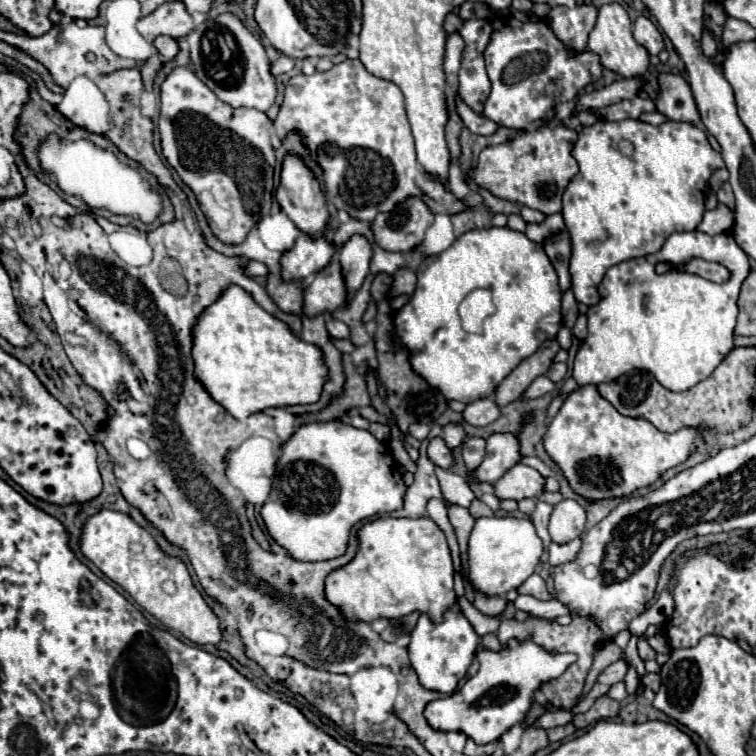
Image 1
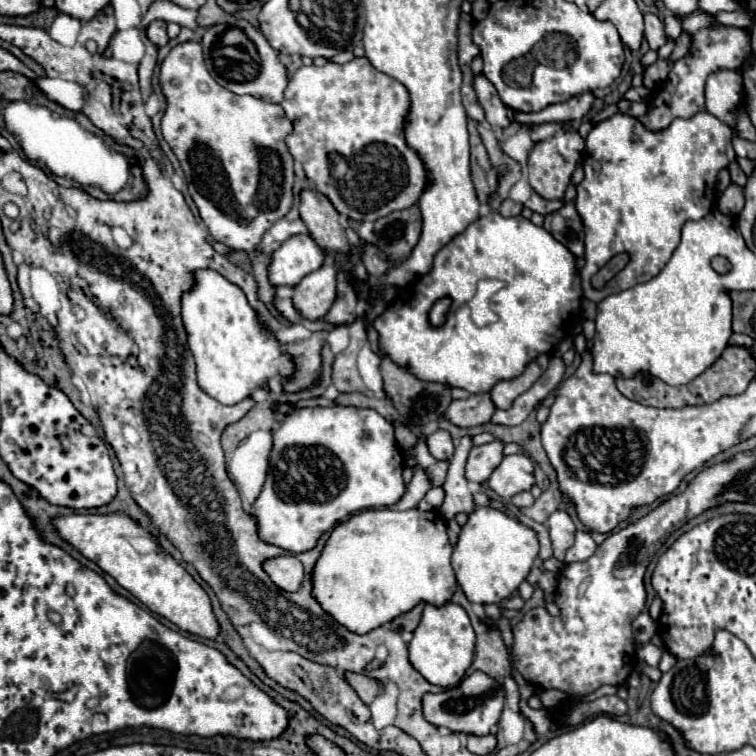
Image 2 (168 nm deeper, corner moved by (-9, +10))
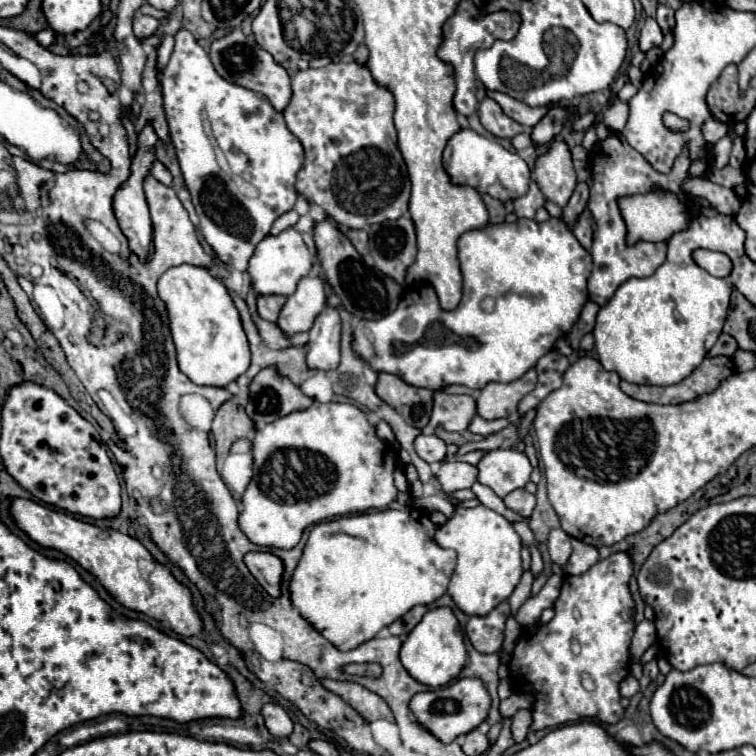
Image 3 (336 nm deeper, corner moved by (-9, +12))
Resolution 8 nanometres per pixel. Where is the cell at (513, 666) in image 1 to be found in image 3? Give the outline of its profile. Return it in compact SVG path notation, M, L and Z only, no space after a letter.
M461 678L451 686L443 686L437 690L419 692L411 698L411 712L417 716L419 724L427 728L441 742L453 742L457 736L475 730L481 722L487 720L491 708L491 696L479 678Z

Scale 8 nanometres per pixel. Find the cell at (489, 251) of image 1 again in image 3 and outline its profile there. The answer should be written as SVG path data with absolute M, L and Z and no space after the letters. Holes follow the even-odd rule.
M519 218L515 224L489 222L479 230L465 232L457 242L457 252L463 274L463 298L455 310L443 312L435 290L423 286L417 292L409 290L395 312L379 320L361 320L355 326L353 348L375 372L391 372L411 386L431 390L443 390L449 384L481 390L489 382L513 382L553 350L555 342L571 330L587 302L591 256L559 218L549 218L547 222ZM571 266L577 266L577 274ZM485 294L495 296L495 310L491 314L479 306Z

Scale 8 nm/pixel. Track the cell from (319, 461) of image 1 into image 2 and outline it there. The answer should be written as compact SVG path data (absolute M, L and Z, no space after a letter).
M331 406L331 408L299 408L287 414L273 430L273 446L269 454L267 478L261 494L253 502L257 536L287 552L299 554L311 550L323 532L329 532L339 520L367 508L387 508L399 502L405 492L401 478L403 452L393 436L393 424L369 408Z

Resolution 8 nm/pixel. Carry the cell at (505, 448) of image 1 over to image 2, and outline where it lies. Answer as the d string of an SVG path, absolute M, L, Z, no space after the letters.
M491 442L485 446L471 448L467 466L465 466L465 478L469 482L485 484L487 478L491 476L491 470L501 462L503 458L503 442Z

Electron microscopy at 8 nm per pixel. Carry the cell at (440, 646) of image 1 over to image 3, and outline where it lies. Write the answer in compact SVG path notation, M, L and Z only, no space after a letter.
M447 606L427 610L423 620L409 632L407 640L401 646L401 664L405 666L405 670L415 680L431 688L441 688L453 682L459 676L461 668L465 666L465 660L467 660L467 650L465 650L463 630L453 610Z

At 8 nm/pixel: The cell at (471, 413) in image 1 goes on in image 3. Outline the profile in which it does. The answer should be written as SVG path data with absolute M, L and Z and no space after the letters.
M435 392L433 400L435 404L429 420L431 428L441 426L449 432L463 432L477 414L475 396L451 396L445 392Z

